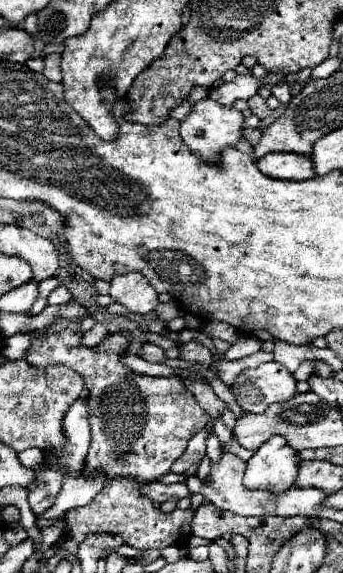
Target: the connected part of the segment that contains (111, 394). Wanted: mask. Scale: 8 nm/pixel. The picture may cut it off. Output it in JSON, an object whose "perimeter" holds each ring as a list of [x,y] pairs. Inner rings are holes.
{"perimeter":[[[68,304],[62,308],[62,316],[66,320],[72,320],[74,324],[66,328],[60,334],[46,334],[46,330],[32,332],[36,336],[36,342],[28,348],[26,358],[34,366],[52,366],[52,364],[64,364],[74,368],[78,374],[82,374],[84,384],[88,386],[88,402],[90,402],[90,428],[92,428],[92,442],[86,456],[86,470],[102,468],[106,470],[108,478],[118,476],[130,476],[144,482],[154,482],[162,474],[170,472],[170,466],[184,454],[188,440],[198,434],[210,416],[198,406],[196,398],[184,388],[178,376],[162,378],[162,376],[144,376],[132,371],[120,361],[120,355],[114,353],[97,353],[91,347],[80,346],[80,318],[86,314],[86,310],[78,304]]]}

